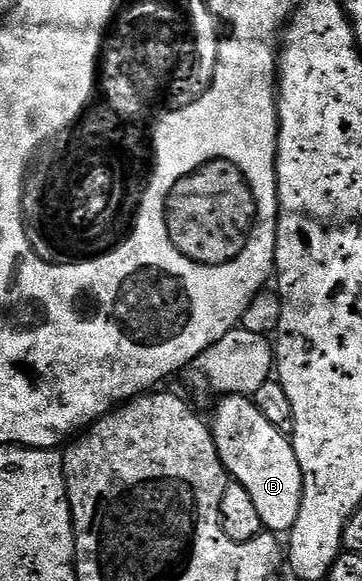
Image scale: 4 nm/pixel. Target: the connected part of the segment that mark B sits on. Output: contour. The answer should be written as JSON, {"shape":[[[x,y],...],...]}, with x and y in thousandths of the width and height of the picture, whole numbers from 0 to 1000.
{"shape":[[[633,680],[605,690],[597,723],[583,723],[580,733],[622,811],[649,830],[669,833],[680,849],[691,849],[743,916],[804,916],[823,897],[840,855],[840,816],[823,800],[804,754],[757,738],[693,685]]]}

